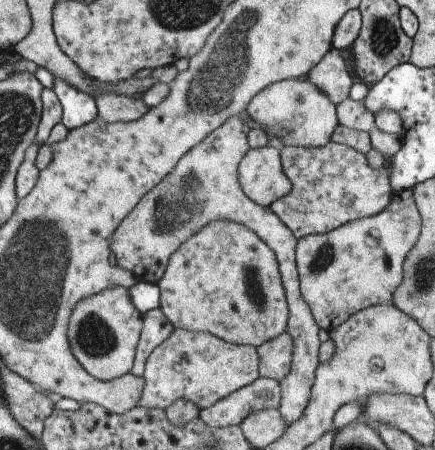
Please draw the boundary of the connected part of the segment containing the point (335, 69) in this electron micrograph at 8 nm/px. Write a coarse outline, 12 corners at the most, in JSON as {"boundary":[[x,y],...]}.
{"boundary":[[332,48],[306,76],[335,106],[349,98],[353,77]]}

